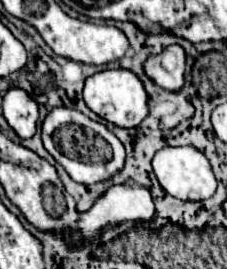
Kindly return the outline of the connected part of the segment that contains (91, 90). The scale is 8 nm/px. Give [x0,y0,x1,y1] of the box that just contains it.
[83,69,147,129]

